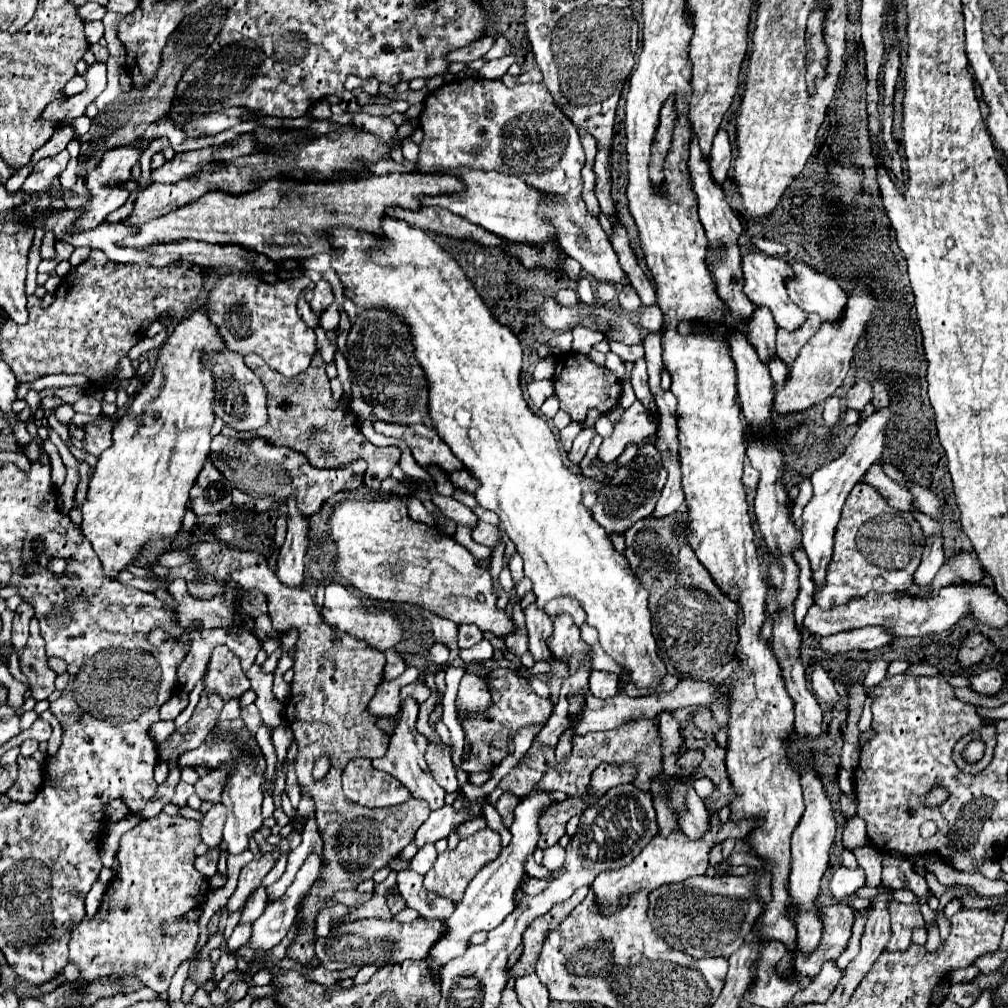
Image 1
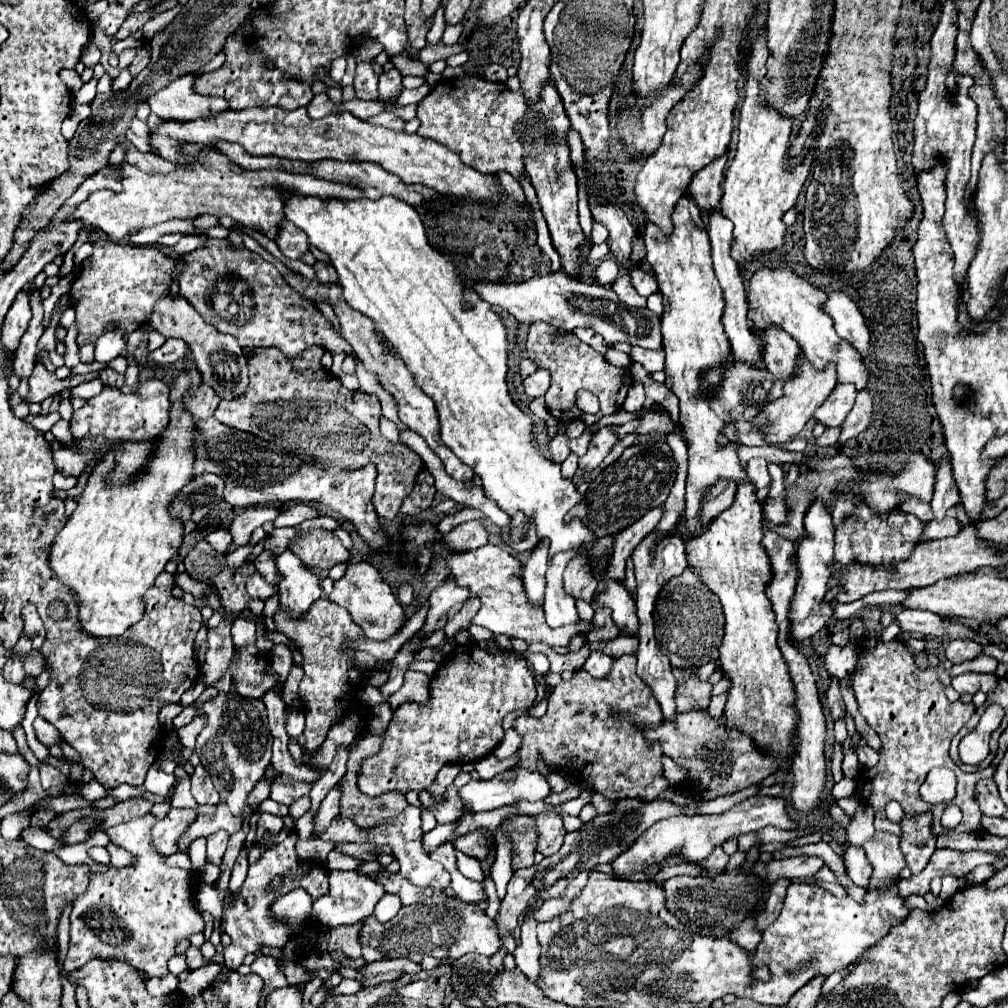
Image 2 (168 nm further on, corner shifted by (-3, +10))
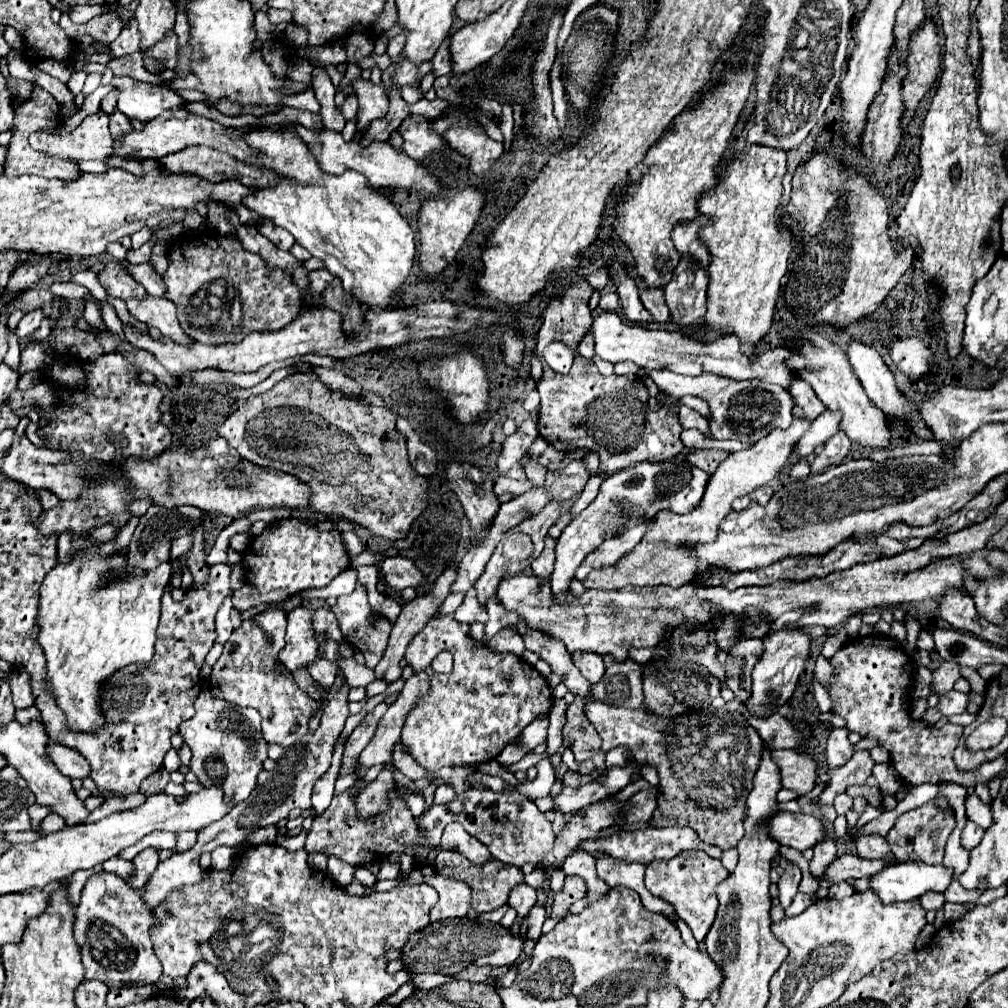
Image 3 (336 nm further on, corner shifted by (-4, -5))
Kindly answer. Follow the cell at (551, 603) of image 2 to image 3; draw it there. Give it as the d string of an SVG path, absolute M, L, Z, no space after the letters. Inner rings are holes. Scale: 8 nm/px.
M667 460L667 462L641 462L633 468L625 468L609 476L599 490L599 496L585 508L581 514L561 532L555 548L555 570L549 578L553 596L559 596L569 590L571 580L575 578L575 570L581 560L593 552L603 540L611 536L619 536L629 526L641 524L649 520L659 510L671 510L677 514L691 512L703 496L703 488L707 486L709 474L695 468L687 460Z

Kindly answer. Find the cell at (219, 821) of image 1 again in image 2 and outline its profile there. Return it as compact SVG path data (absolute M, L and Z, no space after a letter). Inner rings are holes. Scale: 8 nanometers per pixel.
M172 807L170 813L156 821L152 827L152 847L158 855L168 857L176 851L176 839L192 825L196 817L194 809L176 809Z

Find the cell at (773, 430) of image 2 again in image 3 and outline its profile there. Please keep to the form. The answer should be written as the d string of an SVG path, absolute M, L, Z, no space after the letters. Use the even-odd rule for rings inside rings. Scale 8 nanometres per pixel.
M793 418L791 426L787 430L773 430L759 442L755 442L751 448L731 452L715 470L715 474L709 478L707 490L691 512L687 514L675 514L675 512L657 512L657 516L651 520L647 526L647 532L643 540L623 556L615 566L591 572L589 580L585 586L589 588L607 588L607 590L621 590L625 586L655 586L655 584L665 584L671 588L679 588L687 582L691 582L699 570L699 560L691 556L691 548L683 548L683 542L693 542L693 544L711 544L715 542L715 536L719 534L719 524L723 516L727 516L733 508L733 500L747 496L749 492L769 484L789 462L789 456L799 442L799 438L811 428L811 420L801 420Z

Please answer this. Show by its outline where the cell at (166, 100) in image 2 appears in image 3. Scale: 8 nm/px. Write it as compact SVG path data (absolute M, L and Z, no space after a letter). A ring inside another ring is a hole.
M113 76L111 84L121 90L117 100L119 110L133 120L149 122L163 112L171 112L175 118L185 120L193 114L187 110L187 100L171 88L145 84L121 76Z

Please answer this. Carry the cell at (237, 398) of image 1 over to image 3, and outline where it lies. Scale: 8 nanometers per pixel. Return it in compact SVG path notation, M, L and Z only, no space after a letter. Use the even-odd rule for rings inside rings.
M147 298L147 300L127 300L125 302L129 312L145 322L147 326L155 326L159 328L159 332L163 336L171 336L171 340L179 342L179 344L195 344L181 328L179 320L177 320L177 310L175 304L171 304L171 300L167 298Z

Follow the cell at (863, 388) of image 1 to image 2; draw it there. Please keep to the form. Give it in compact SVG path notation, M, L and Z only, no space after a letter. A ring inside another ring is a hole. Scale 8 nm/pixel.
M836 385L830 397L818 407L818 411L814 411L816 423L822 423L824 427L840 427L848 411L852 409L856 395L858 391L854 389L854 385Z

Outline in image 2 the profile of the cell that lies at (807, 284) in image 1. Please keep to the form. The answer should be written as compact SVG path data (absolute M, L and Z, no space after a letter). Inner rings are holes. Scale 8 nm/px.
M842 291L830 293L828 301L824 303L826 313L834 319L834 327L840 339L848 341L862 359L868 359L870 355L870 331L864 323L862 313L858 311L856 303Z

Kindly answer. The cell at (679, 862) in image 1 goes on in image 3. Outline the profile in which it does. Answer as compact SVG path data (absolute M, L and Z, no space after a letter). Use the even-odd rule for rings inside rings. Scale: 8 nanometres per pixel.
M777 812L765 822L771 838L783 846L807 850L813 848L827 834L823 824L811 814L793 814L793 812Z

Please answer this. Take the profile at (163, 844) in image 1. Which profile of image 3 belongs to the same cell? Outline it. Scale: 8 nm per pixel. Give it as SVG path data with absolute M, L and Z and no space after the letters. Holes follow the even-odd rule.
M99 872L87 878L81 892L81 902L75 908L73 924L73 934L81 948L87 980L103 980L111 988L119 988L155 984L161 978L161 962L155 960L151 944L151 930L157 916L155 910L143 904L141 896L143 888L131 888L115 874ZM117 930L125 940L119 940Z

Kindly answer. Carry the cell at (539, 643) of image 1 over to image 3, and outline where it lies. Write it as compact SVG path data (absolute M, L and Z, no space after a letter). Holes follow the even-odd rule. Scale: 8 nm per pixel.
M547 536L545 548L543 548L541 556L539 556L537 560L533 560L531 570L533 570L533 574L543 582L543 580L547 580L547 578L551 576L551 572L553 572L553 562L555 562L555 540L553 540L551 536Z

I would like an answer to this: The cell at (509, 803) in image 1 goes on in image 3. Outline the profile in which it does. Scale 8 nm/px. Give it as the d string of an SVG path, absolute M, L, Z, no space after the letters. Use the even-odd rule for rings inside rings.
M415 868L407 877L398 877L403 885L431 884L439 892L439 902L431 908L431 922L441 918L461 918L467 916L471 908L471 886L463 884L463 880L455 880L443 874L423 875Z

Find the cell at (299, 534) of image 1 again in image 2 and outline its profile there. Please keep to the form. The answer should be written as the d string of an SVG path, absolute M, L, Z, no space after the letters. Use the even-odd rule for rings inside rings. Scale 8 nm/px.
M290 551L276 557L276 567L282 573L278 583L282 589L280 609L286 611L290 619L302 619L310 611L310 605L322 595L320 579L312 571L304 569L298 557L292 557Z

